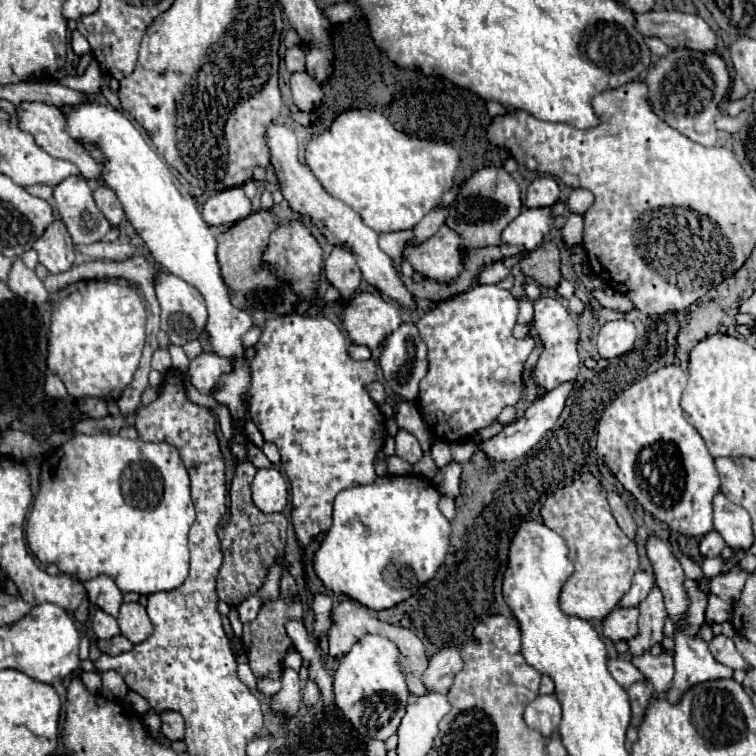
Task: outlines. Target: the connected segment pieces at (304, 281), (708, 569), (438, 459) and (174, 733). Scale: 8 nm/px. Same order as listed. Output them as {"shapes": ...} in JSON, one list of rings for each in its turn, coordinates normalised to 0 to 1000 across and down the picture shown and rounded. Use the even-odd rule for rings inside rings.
{"shapes":[[[[386,292],[386,295],[370,298],[360,308],[357,324],[354,324],[352,335],[349,335],[349,345],[362,351],[368,364],[373,369],[384,372],[389,385],[399,396],[413,396],[418,390],[421,364],[423,364],[423,351],[426,351],[426,329],[423,329],[423,324],[418,321],[418,316],[413,313],[413,308],[405,303],[405,298],[399,292]]],[[[937,737],[929,745],[929,755],[934,763],[944,763],[944,755],[952,755],[955,750],[955,737]]],[[[573,583],[570,589],[570,603],[579,619],[593,615],[598,610],[595,589],[587,583]]],[[[214,940],[212,951],[214,951],[214,970],[222,978],[233,980],[243,975],[243,951],[235,940]]]]}

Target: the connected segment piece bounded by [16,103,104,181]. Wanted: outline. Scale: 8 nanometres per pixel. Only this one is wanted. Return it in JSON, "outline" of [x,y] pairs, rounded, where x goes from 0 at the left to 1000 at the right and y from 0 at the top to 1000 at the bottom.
{"outline":[[[29,136],[24,142],[24,157],[26,157],[26,171],[34,173],[34,176],[42,176],[48,189],[61,200],[66,202],[69,208],[74,210],[85,210],[85,213],[93,213],[103,221],[106,226],[106,234],[111,234],[114,239],[132,239],[135,237],[135,229],[138,229],[138,218],[132,218],[132,213],[127,213],[111,187],[101,187],[90,179],[87,173],[87,155],[85,149],[79,147],[79,142],[71,142],[71,139],[61,139],[61,136]]]}

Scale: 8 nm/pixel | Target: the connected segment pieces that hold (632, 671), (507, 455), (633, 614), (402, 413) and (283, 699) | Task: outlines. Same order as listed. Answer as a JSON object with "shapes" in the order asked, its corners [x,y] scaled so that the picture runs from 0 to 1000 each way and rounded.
{"shapes":[[[[825,869],[817,872],[804,872],[804,888],[810,890],[810,896],[825,909],[831,911],[836,903],[841,901],[852,901],[852,893]]],[[[746,507],[741,512],[735,512],[733,517],[725,517],[720,525],[712,525],[701,538],[698,538],[698,546],[693,546],[693,552],[688,552],[685,557],[680,560],[672,560],[656,578],[646,581],[646,583],[635,583],[632,586],[632,594],[640,597],[640,602],[651,610],[680,610],[680,607],[688,607],[693,604],[720,575],[722,570],[730,567],[730,562],[735,560],[738,549],[743,546],[746,541],[746,530],[751,525],[757,515],[757,507]]],[[[815,803],[802,819],[799,819],[799,843],[810,845],[812,851],[817,848],[831,848],[844,837],[841,829],[844,821],[844,806],[841,803]]],[[[548,530],[524,533],[521,544],[524,544],[524,560],[526,560],[526,565],[542,570],[556,583],[556,591],[563,599],[569,594],[569,573],[566,573],[566,565],[563,565],[561,554],[553,552],[556,544],[553,544],[550,533]]],[[[378,882],[373,890],[373,911],[360,922],[360,938],[373,946],[389,946],[399,930],[394,888]]]]}

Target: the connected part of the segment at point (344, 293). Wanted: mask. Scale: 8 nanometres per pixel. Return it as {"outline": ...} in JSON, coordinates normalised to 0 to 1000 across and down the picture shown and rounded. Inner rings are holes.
{"outline":[[[442,327],[437,340],[429,345],[429,361],[437,377],[450,385],[450,401],[458,401],[476,380],[479,364],[463,332],[455,327]]]}

